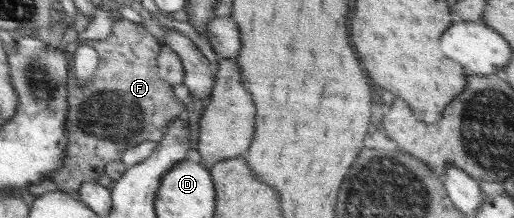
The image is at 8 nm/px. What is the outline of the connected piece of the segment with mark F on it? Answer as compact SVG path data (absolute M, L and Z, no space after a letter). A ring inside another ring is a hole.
M119 19L111 35L97 41L111 41L115 52L97 53L97 71L84 87L78 86L73 65L69 65L68 147L62 166L51 175L61 191L74 196L84 183L97 182L109 161L122 161L124 151L138 143L159 142L168 123L186 115L186 102L173 94L173 85L159 77L157 56L163 45L143 25Z

